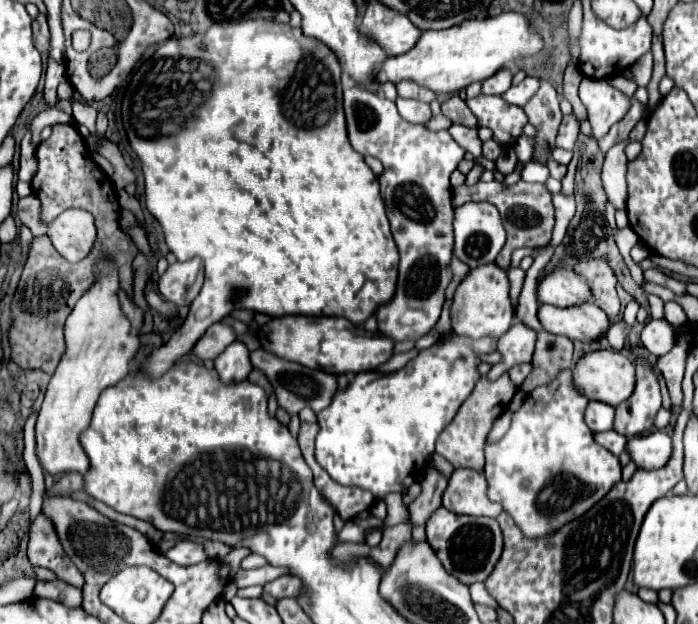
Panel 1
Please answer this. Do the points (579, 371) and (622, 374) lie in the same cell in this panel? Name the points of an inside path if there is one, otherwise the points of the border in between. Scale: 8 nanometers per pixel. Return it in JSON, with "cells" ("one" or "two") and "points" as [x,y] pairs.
{"cells":"one","points":[[601,374]]}

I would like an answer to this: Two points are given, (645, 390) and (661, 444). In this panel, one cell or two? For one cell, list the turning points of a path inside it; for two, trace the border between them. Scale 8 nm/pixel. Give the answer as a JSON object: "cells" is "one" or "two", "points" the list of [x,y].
{"cells":"two","points":[[627,439],[633,438],[634,436],[646,435],[647,433],[651,433],[651,431],[655,430]]}

